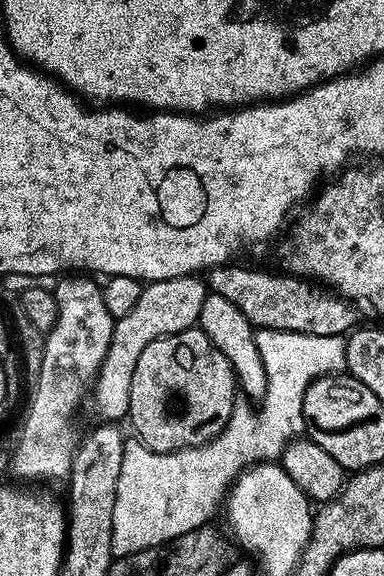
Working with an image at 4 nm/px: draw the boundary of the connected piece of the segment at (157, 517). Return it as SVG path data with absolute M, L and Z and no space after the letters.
M266 328L256 329L256 333L259 354L267 370L267 390L265 397L259 401L258 408L261 409L258 412L253 409L256 407L252 403L238 402L233 406L227 426L217 437L208 444L184 448L178 452L153 452L143 443L126 443L119 470L115 515L111 518L114 557L130 556L148 548L157 548L191 530L206 527L212 521L209 519L212 518L213 511L222 507L229 489L245 469L253 467L254 464L276 461L285 451L285 445L290 440L298 439L306 431L303 394L307 394L309 383L321 376L332 376L346 371L345 336L315 338L307 334L291 334Z

